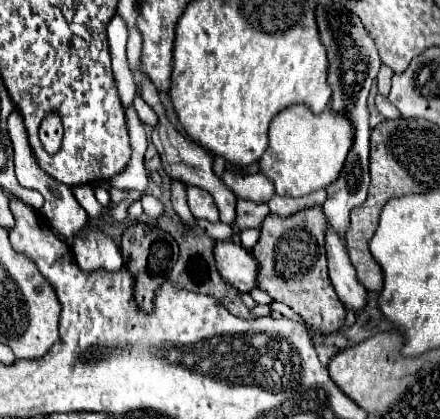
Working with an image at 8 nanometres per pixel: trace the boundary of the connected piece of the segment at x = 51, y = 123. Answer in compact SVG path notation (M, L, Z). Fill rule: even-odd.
M49 112L41 126L39 126L39 138L43 148L49 154L57 154L61 148L61 138L63 138L63 124L61 124L61 116L57 112Z

